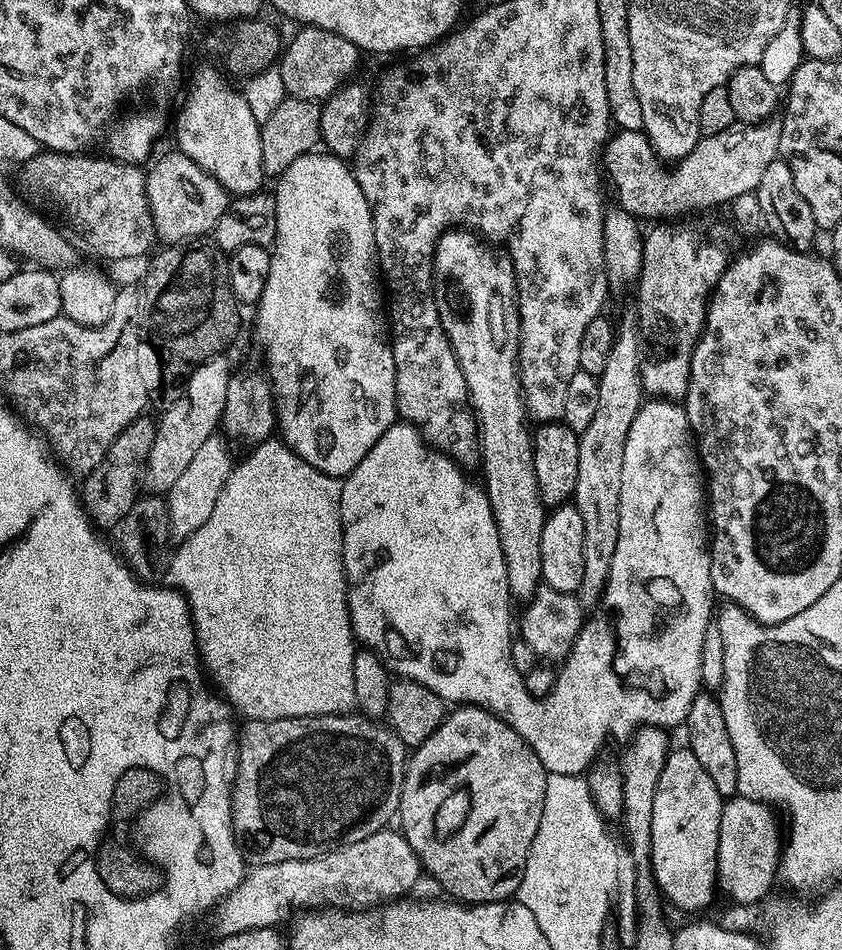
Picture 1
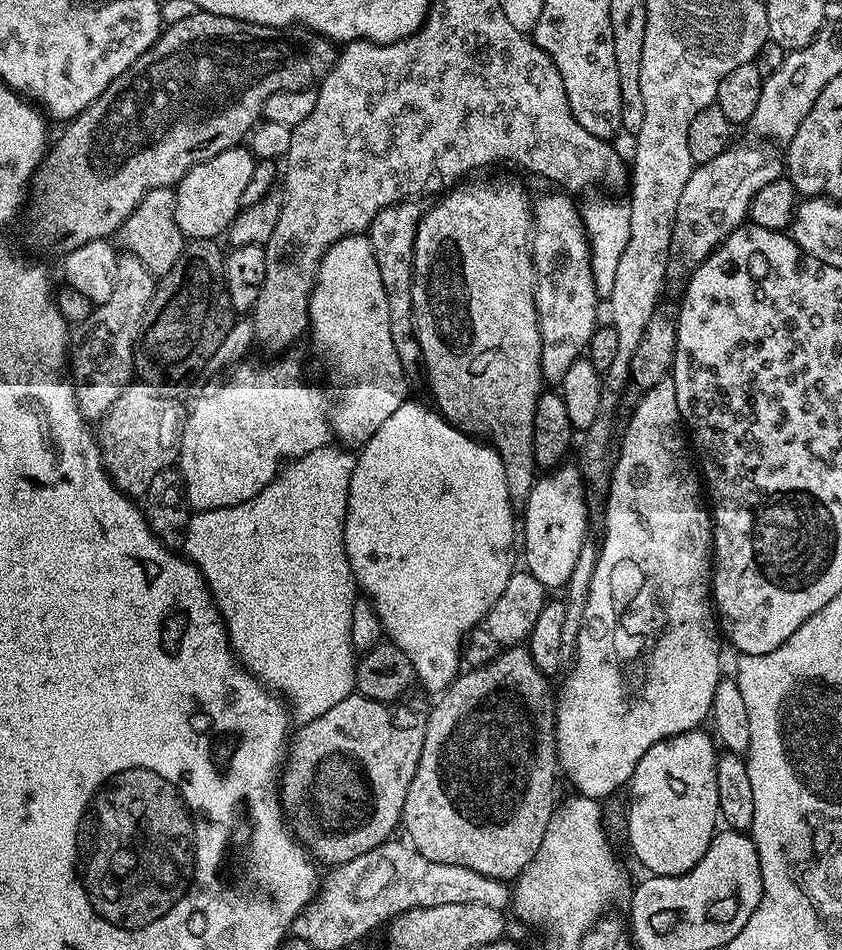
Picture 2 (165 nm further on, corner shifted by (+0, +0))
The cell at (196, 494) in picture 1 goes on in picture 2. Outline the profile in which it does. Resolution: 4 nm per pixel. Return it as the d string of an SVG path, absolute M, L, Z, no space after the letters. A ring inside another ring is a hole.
M241 363L233 367L232 372L225 380L212 384L196 400L192 412L187 413L184 421L184 433L180 435L180 454L178 467L184 479L184 498L189 509L196 512L209 512L215 508L230 508L233 504L241 504L254 498L266 487L271 480L276 479L282 466L298 459L300 456L310 454L322 447L320 440L320 400L312 392L304 392L304 368L300 364L248 364Z

